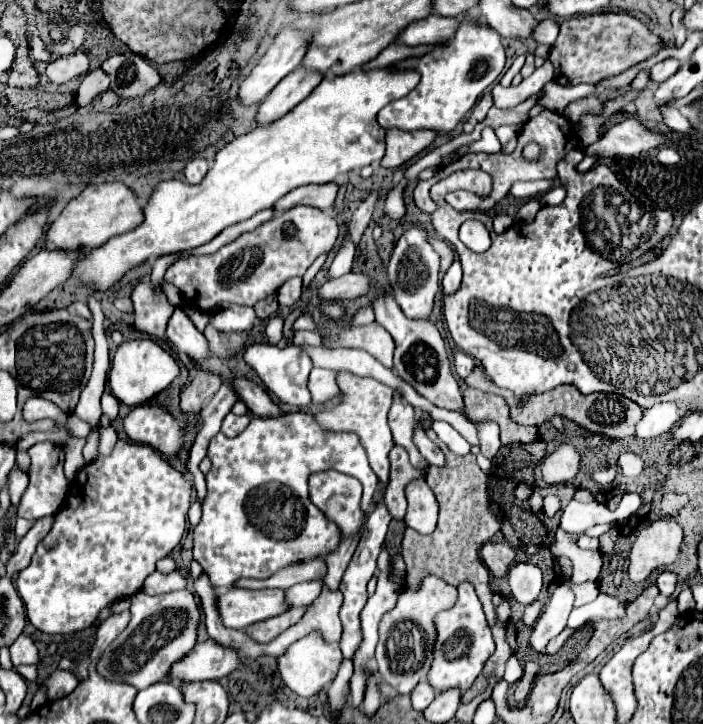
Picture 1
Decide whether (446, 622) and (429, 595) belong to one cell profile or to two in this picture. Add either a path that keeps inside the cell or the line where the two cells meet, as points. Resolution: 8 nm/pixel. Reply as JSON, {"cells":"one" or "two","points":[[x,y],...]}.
{"cells":"two","points":[[433,660],[434,645],[437,641],[437,629],[434,621],[437,614],[444,612],[444,609],[453,608],[457,603],[457,587]]}

